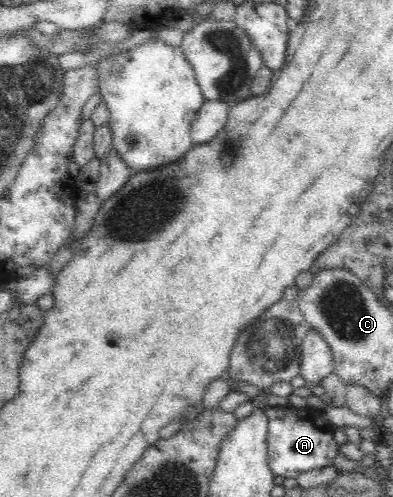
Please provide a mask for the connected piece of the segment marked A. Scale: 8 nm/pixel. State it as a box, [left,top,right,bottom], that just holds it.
[267,406,339,479]

